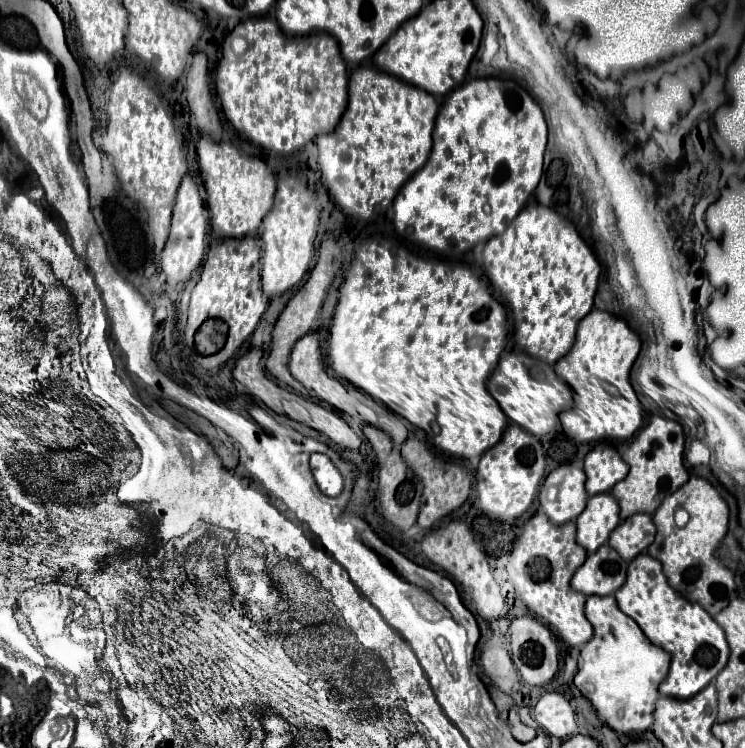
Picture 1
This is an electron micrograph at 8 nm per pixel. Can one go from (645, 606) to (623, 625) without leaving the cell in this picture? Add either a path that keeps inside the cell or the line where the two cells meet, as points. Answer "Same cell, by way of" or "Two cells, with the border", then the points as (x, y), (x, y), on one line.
Two cells, with the border (614, 595), (619, 610), (635, 620), (639, 628), (645, 633), (645, 636), (655, 646), (659, 646), (659, 648), (668, 652), (671, 657)

